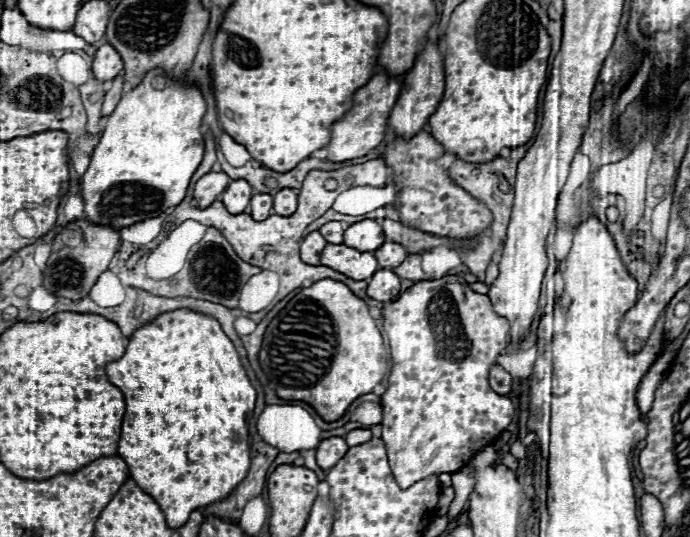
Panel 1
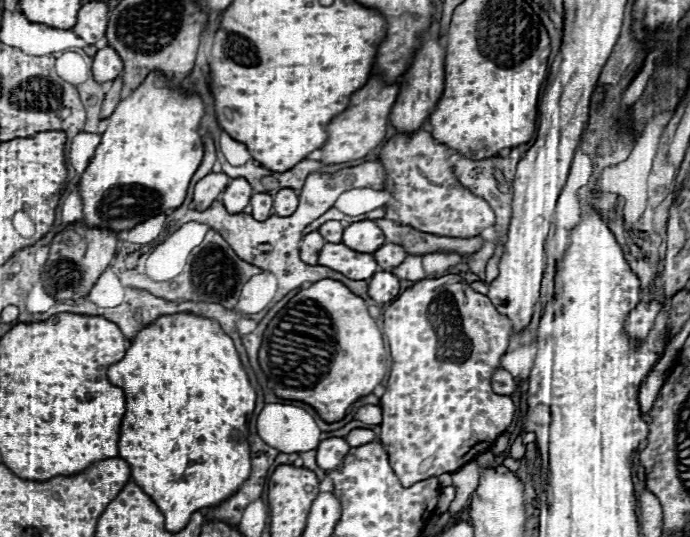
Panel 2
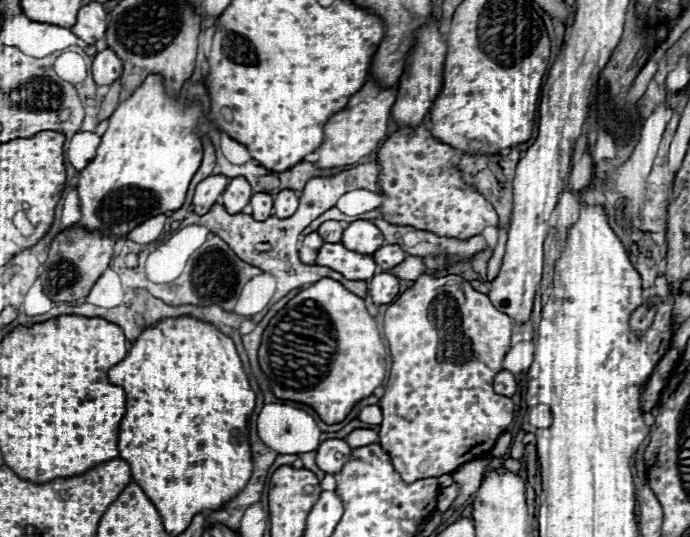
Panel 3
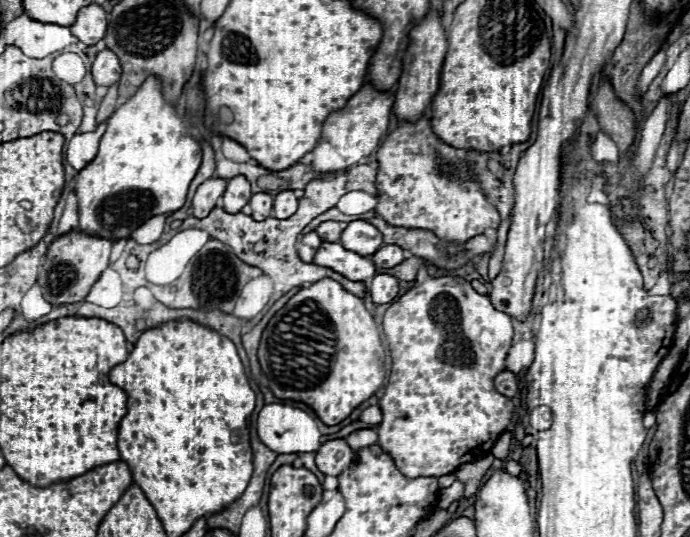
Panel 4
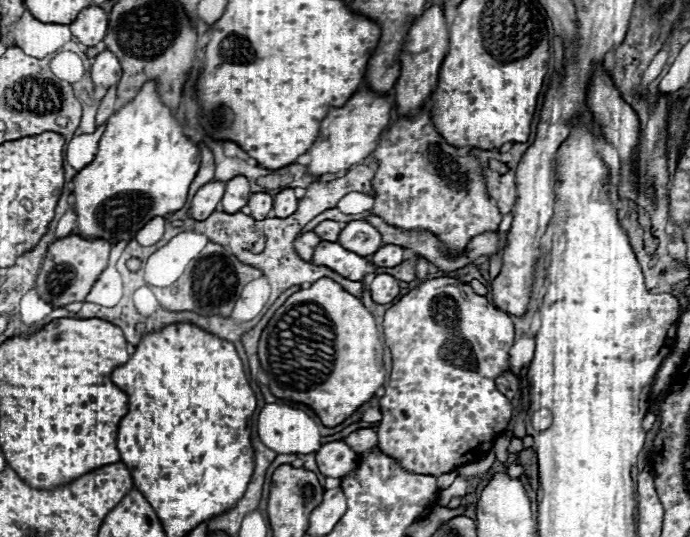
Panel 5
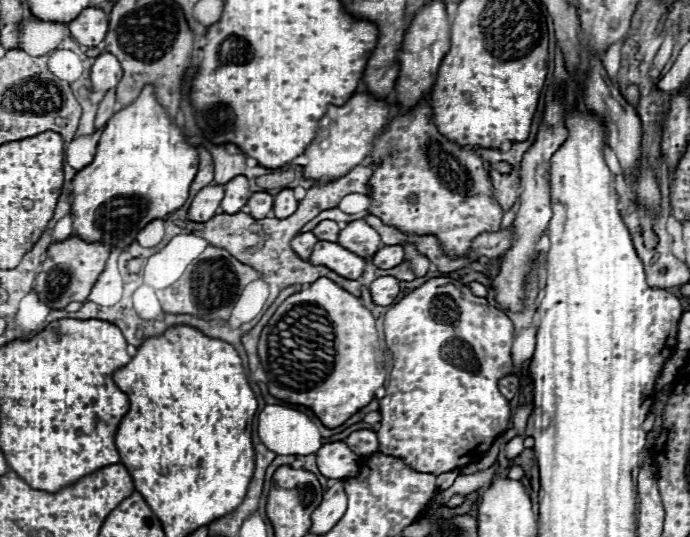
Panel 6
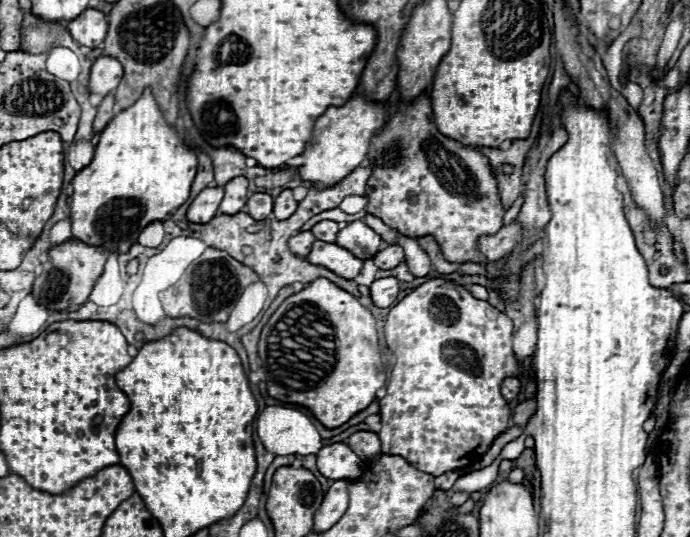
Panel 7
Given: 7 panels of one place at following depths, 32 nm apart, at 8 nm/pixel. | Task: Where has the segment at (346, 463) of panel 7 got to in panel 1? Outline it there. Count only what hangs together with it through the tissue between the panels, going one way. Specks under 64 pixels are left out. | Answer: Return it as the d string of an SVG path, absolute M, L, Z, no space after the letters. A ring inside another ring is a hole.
M332 436L332 438L322 440L318 444L318 448L316 448L316 462L318 462L318 466L324 468L324 470L334 468L344 458L344 454L348 452L348 448L350 446L340 436Z

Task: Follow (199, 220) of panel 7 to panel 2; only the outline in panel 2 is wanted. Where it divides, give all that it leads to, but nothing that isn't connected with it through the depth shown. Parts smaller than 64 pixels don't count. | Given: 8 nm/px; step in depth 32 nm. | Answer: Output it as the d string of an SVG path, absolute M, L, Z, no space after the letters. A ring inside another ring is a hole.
M208 174L194 188L194 204L198 212L204 212L212 206L212 202L226 190L230 178L224 174Z

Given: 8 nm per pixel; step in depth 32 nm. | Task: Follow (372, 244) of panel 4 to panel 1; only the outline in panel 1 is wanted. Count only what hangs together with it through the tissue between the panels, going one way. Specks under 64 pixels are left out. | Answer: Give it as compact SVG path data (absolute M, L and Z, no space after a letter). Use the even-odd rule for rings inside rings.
M376 220L354 222L344 232L344 244L348 244L350 248L356 248L360 252L374 252L384 242L386 242L384 232Z

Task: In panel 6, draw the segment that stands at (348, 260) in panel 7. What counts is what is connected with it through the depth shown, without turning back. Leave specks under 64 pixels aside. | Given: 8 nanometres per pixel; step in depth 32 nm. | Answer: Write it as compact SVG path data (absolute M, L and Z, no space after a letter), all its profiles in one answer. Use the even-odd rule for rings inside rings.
M316 242L314 250L310 254L310 262L316 266L326 266L332 272L348 278L348 280L356 280L358 276L362 276L366 260L352 254L350 250L342 248L336 242Z

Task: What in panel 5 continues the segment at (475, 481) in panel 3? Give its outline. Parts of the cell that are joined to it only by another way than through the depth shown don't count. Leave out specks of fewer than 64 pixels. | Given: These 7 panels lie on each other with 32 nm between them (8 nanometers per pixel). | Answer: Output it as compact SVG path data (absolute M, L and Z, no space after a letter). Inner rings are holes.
M494 448L480 460L480 462L474 462L474 464L466 464L464 468L460 468L458 470L458 476L462 476L462 478L470 478L470 476L478 476L478 474L484 474L484 472L488 472L490 470L490 466L494 464L494 460L496 460L496 452L494 452Z

